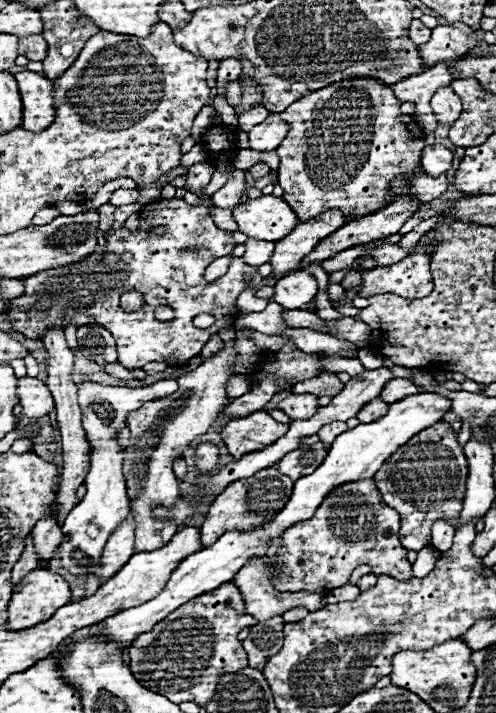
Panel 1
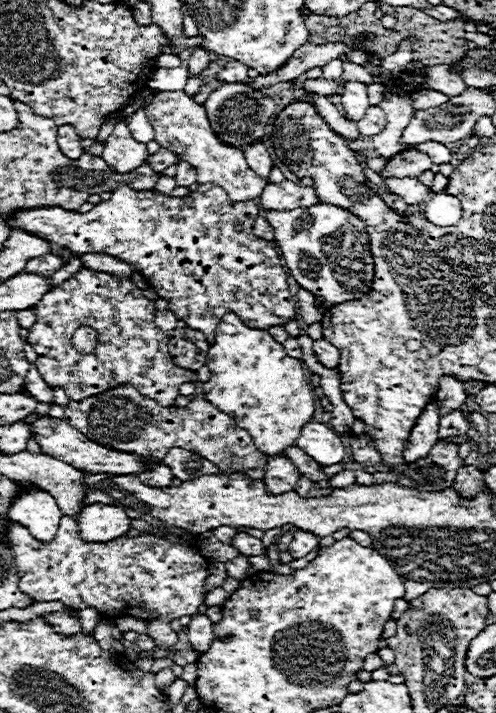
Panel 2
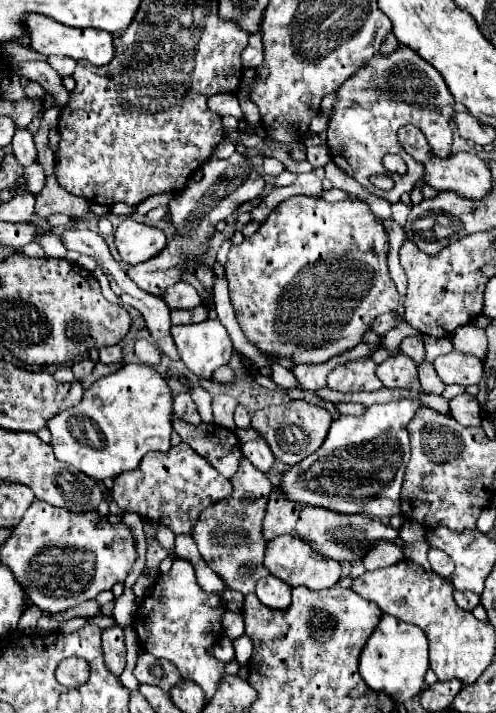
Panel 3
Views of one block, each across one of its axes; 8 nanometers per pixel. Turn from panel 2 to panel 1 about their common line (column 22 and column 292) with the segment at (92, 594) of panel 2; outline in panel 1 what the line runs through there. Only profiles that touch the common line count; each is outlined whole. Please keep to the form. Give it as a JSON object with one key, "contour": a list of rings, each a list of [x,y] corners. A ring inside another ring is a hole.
{"contour":[[[360,480],[334,488],[316,510],[314,518],[294,524],[282,534],[282,546],[270,560],[270,582],[278,592],[316,592],[328,594],[334,588],[348,584],[354,568],[368,564],[372,574],[396,576],[408,580],[412,564],[398,540],[400,516],[386,506],[376,482]]]}

